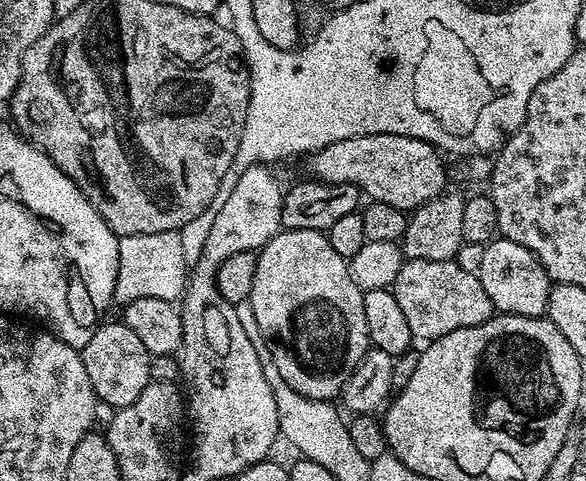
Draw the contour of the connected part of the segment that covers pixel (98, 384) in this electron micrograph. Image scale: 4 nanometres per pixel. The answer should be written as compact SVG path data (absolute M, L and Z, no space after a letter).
M122 322L100 323L93 338L85 342L81 355L85 362L85 374L89 374L89 382L96 397L102 403L104 400L111 410L118 410L137 402L141 390L145 390L145 386L152 383L151 352L145 350L145 342L141 342L141 338L137 338L137 334L133 334L133 330L129 330L129 326Z

